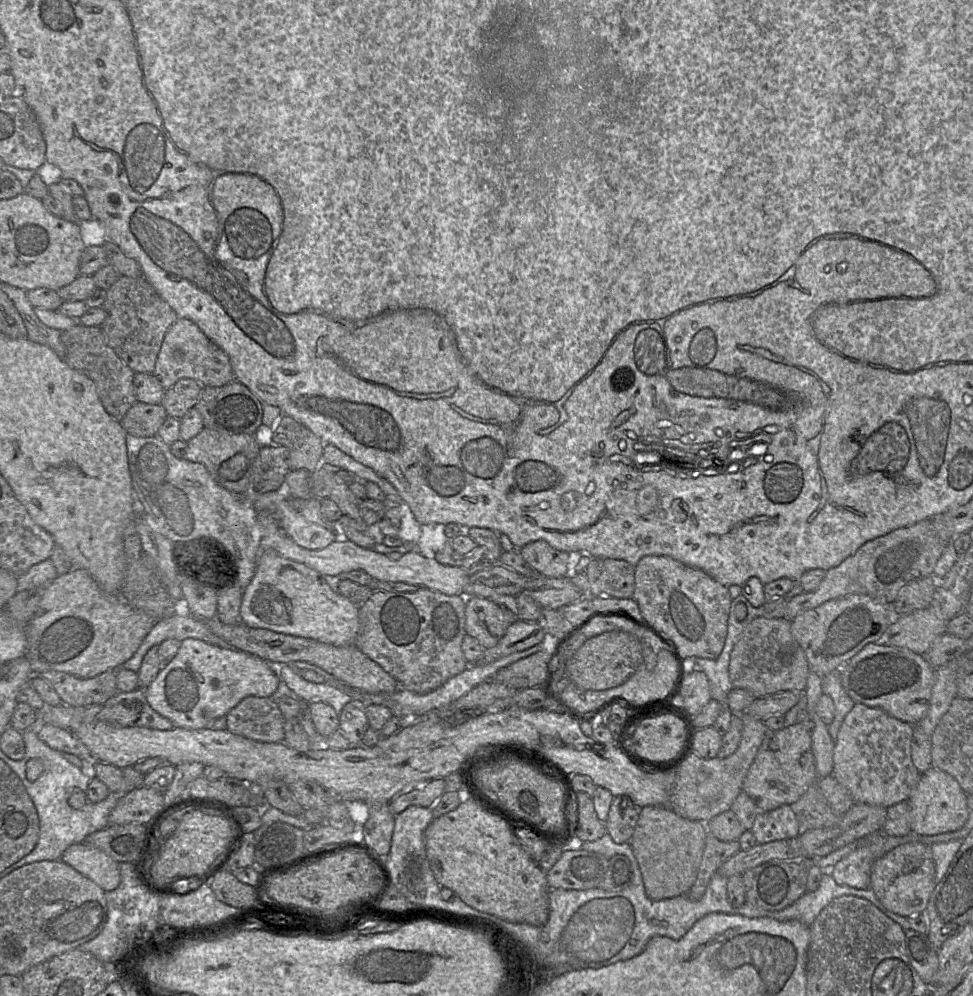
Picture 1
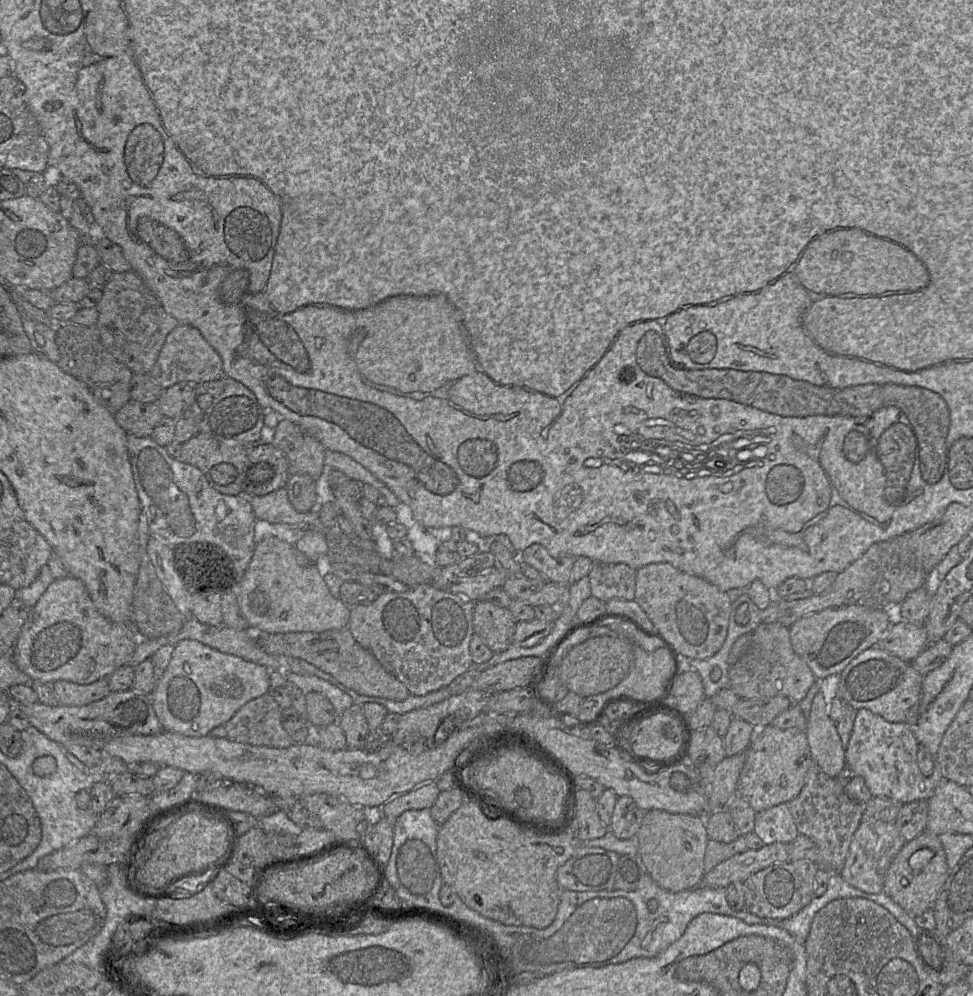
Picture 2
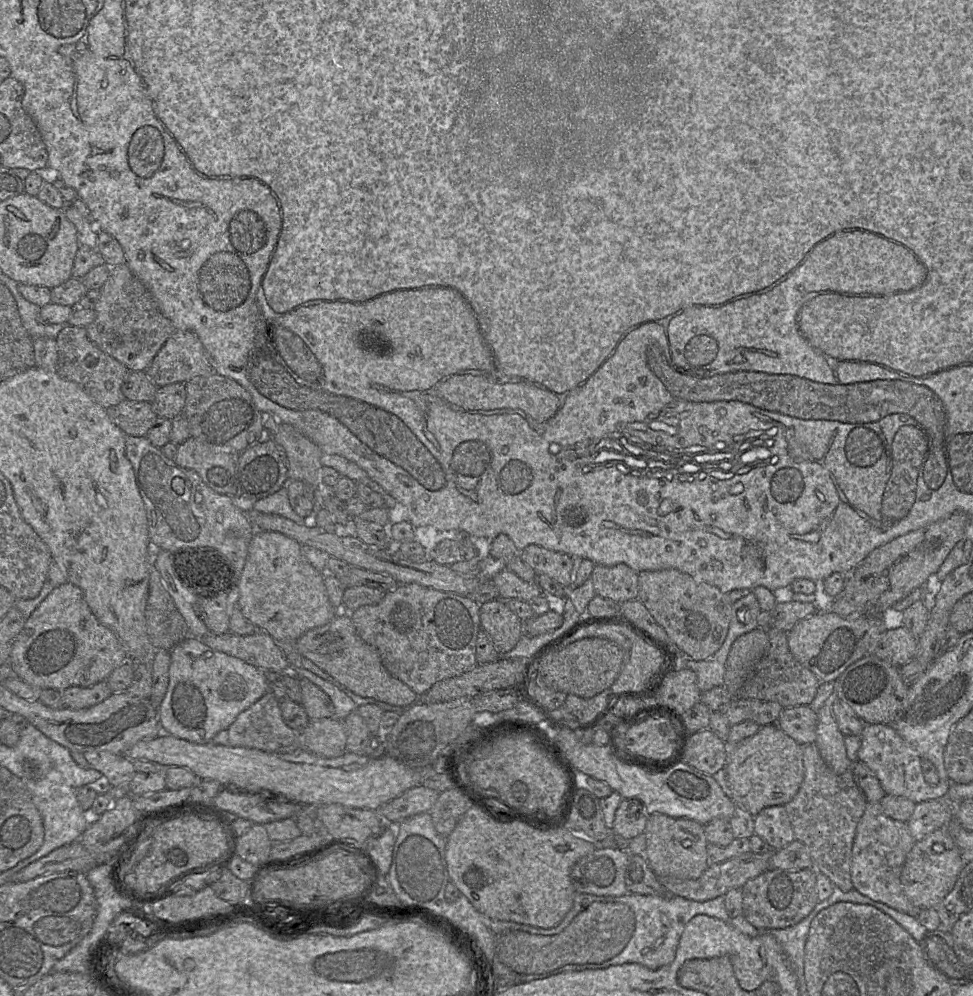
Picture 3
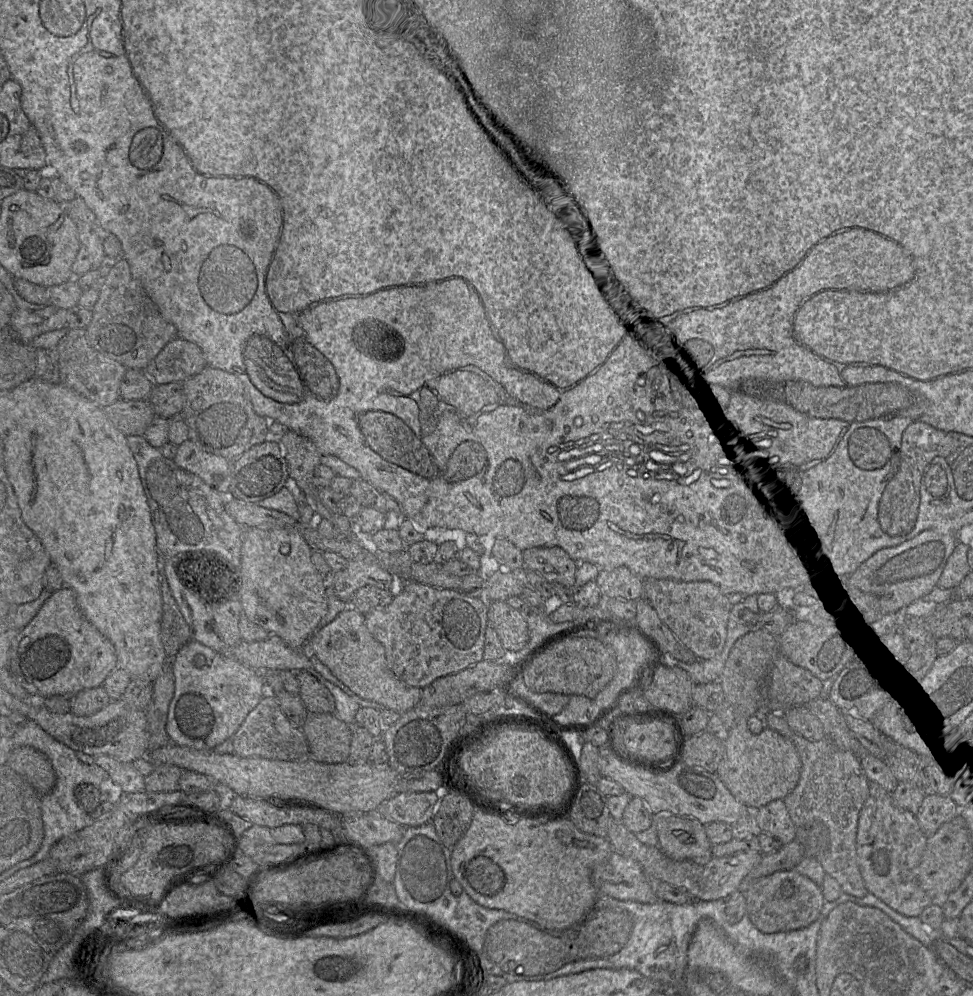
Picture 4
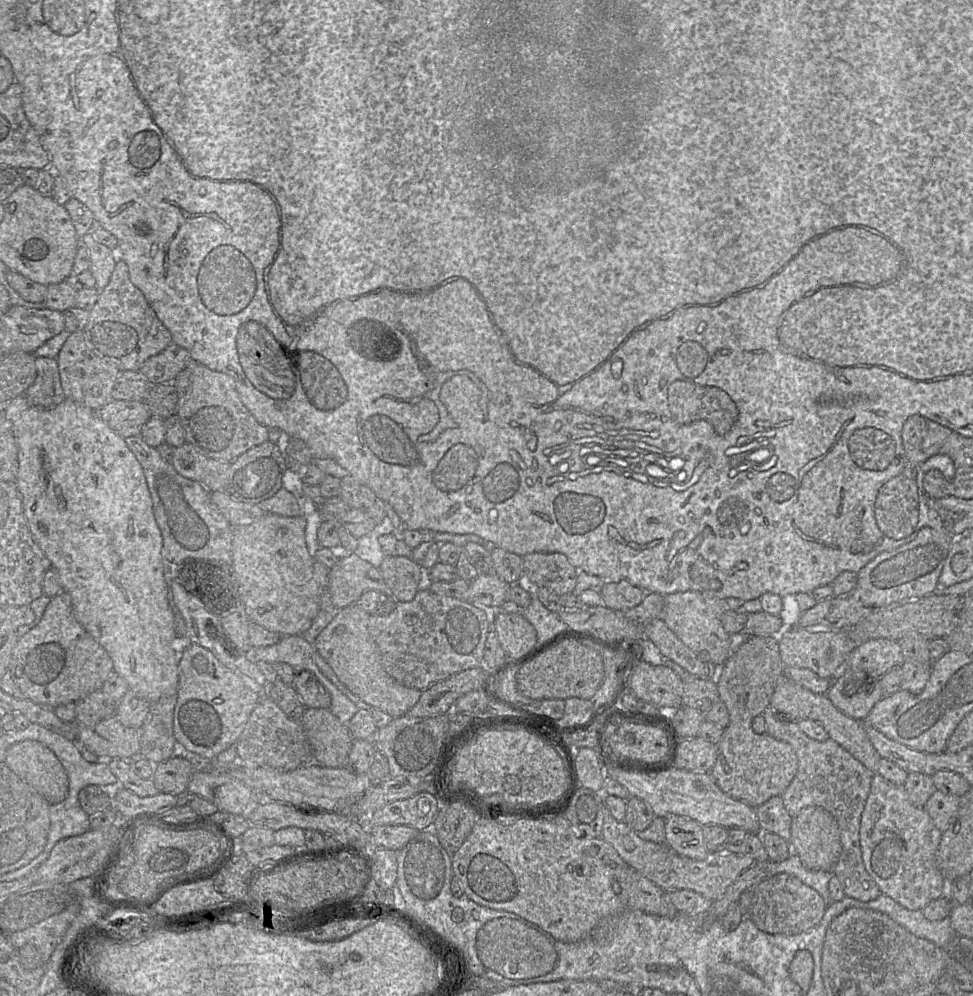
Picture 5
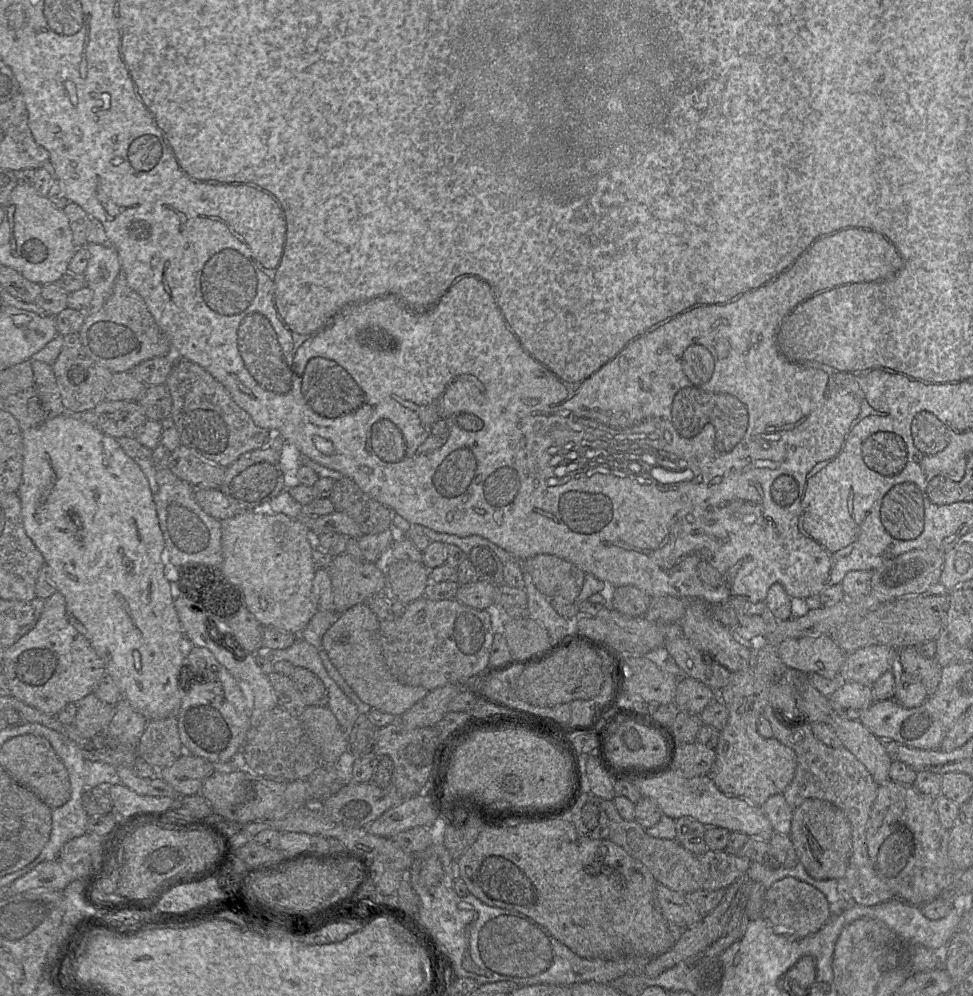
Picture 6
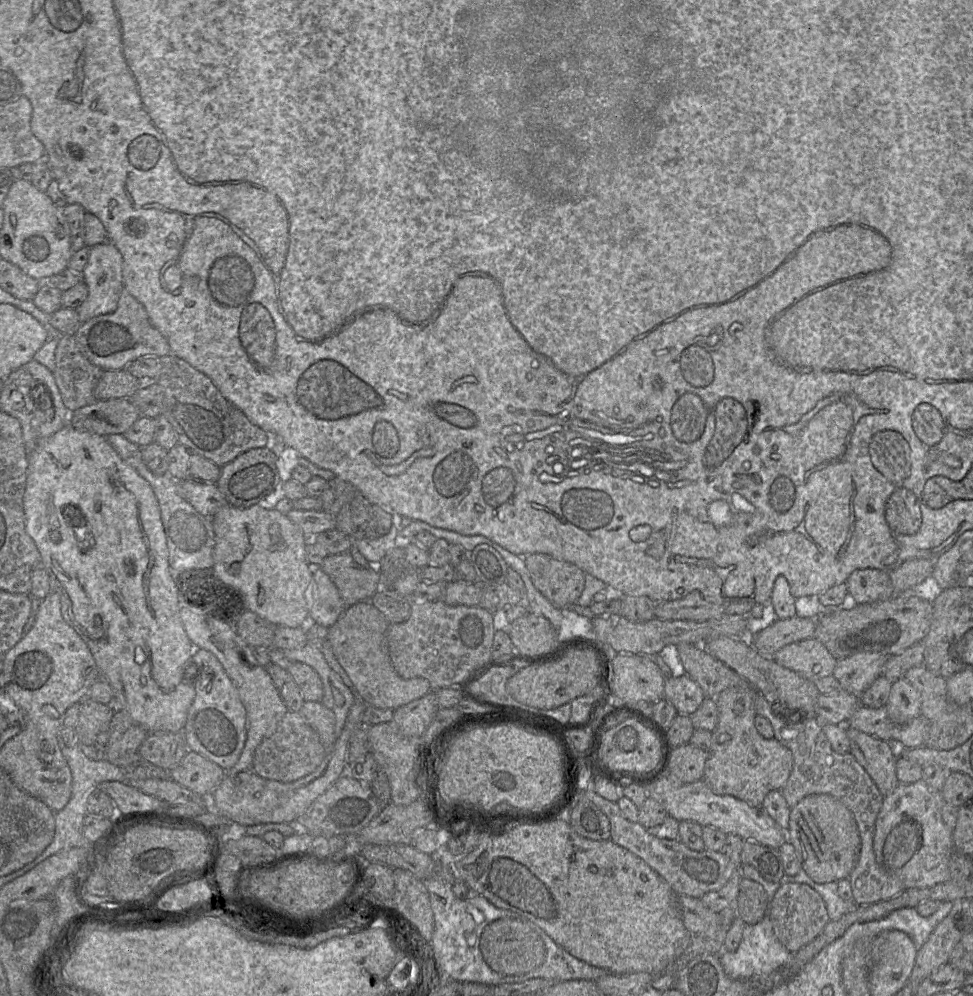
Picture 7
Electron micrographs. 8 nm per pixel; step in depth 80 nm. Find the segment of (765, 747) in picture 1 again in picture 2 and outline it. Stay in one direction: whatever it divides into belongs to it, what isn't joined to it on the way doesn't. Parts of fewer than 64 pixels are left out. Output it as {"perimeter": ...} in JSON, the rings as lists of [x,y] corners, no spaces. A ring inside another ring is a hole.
{"perimeter":[[[771,724],[759,728],[746,750],[746,760],[739,775],[736,793],[756,812],[787,803],[802,790],[812,763],[805,731],[796,728],[779,729]]]}

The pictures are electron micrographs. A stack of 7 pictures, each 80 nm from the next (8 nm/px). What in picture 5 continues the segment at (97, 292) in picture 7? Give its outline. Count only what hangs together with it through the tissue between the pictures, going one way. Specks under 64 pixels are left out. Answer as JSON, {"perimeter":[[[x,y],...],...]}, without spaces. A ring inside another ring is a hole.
{"perimeter":[[[90,232],[80,238],[80,243],[88,249],[90,257],[89,271],[95,278],[95,288],[102,291],[109,283],[115,268],[117,261],[116,252],[97,242]]]}

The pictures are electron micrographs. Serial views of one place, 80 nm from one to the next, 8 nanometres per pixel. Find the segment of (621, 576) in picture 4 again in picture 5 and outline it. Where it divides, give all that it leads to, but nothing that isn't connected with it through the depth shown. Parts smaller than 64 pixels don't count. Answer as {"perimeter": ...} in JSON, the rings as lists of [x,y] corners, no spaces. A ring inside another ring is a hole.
{"perimeter":[[[627,580],[603,581],[598,589],[602,604],[617,612],[624,612],[640,604],[646,592]]]}

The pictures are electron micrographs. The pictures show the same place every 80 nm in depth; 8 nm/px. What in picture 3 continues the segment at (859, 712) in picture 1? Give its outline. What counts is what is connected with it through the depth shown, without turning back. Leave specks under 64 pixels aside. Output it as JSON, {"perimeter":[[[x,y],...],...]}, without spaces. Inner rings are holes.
{"perimeter":[[[864,723],[860,740],[861,745],[856,761],[864,763],[876,775],[886,794],[902,796],[915,803],[948,795],[951,784],[949,779],[943,779],[940,771],[937,770],[939,782],[937,784],[928,783],[923,777],[919,753],[891,725]]]}

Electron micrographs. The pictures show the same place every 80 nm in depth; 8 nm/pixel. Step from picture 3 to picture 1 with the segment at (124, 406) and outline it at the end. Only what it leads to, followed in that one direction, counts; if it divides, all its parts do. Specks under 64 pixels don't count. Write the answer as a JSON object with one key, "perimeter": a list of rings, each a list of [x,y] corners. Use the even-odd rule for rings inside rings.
{"perimeter":[[[136,401],[120,421],[127,433],[137,437],[156,436],[167,418],[161,404],[148,404]]]}

